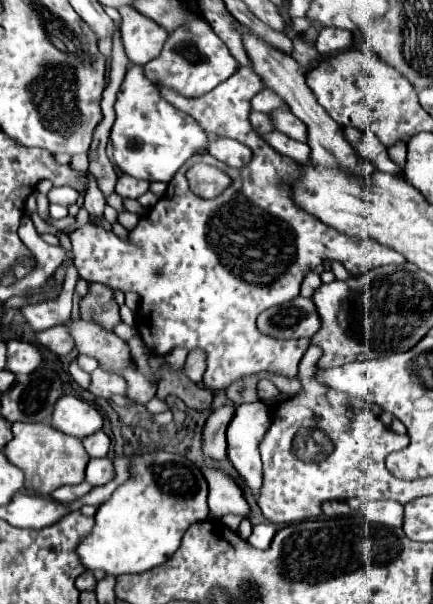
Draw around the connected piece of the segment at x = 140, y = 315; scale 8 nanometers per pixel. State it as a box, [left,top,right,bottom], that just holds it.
[71,67,405,389]

